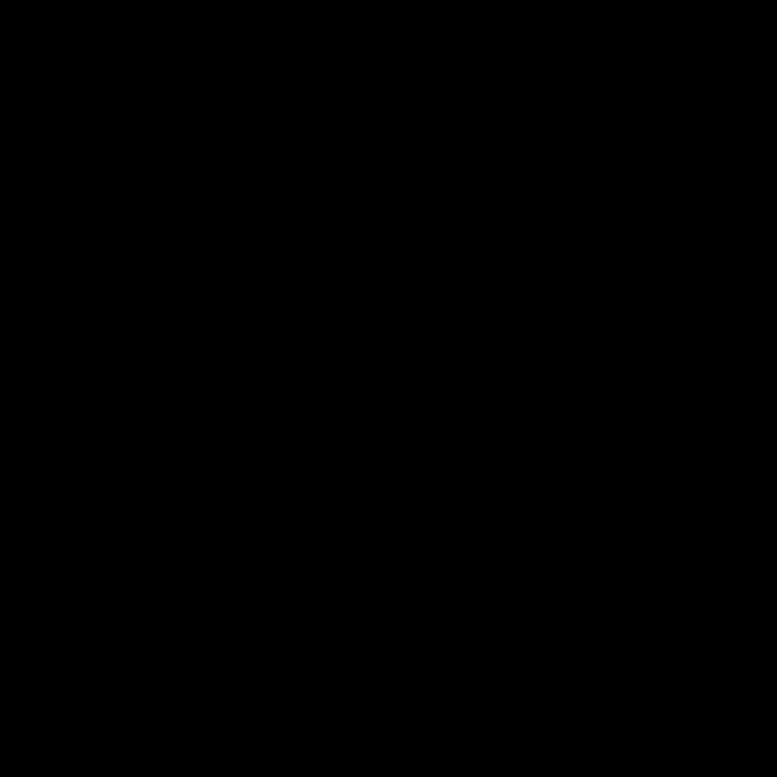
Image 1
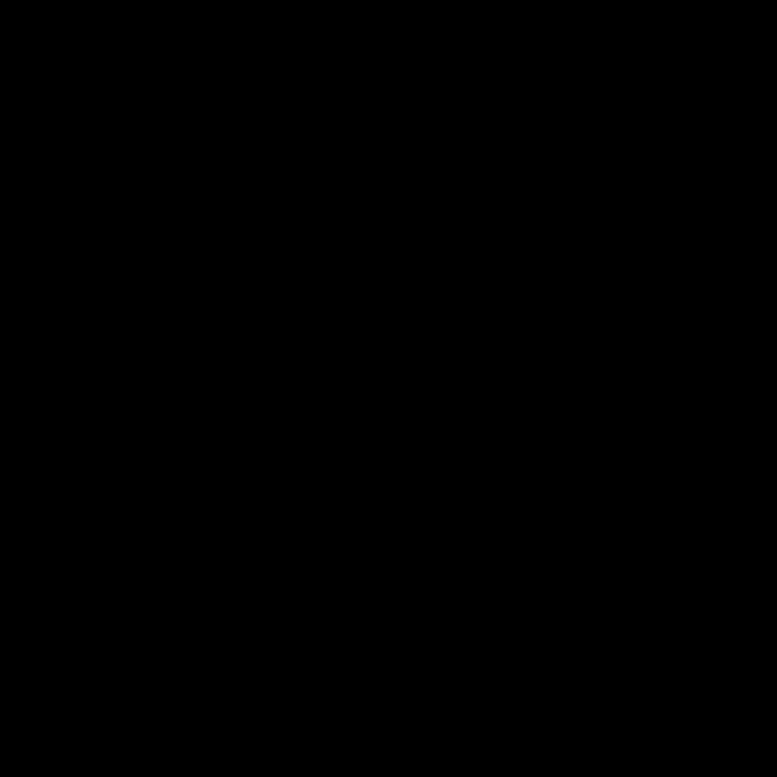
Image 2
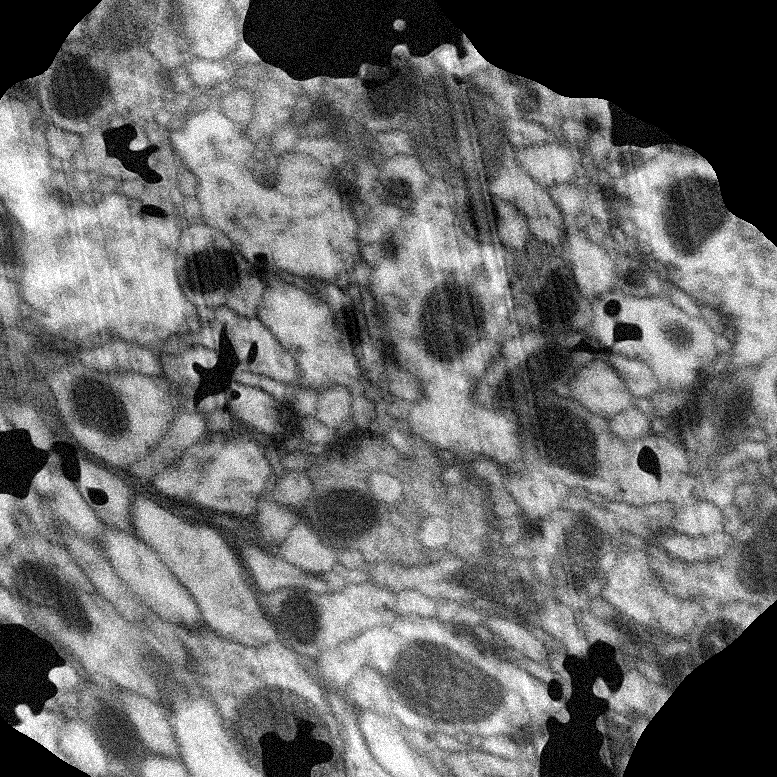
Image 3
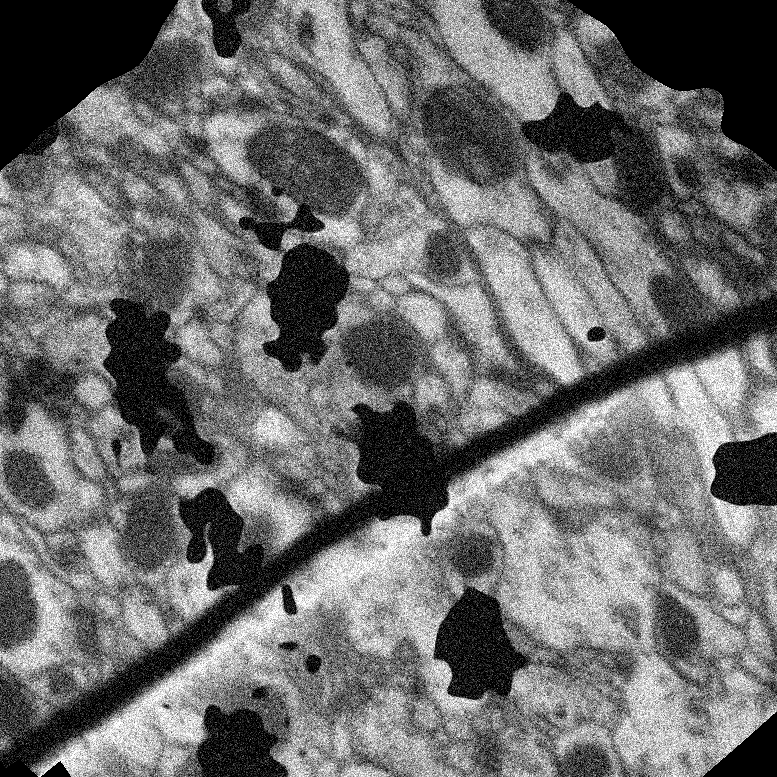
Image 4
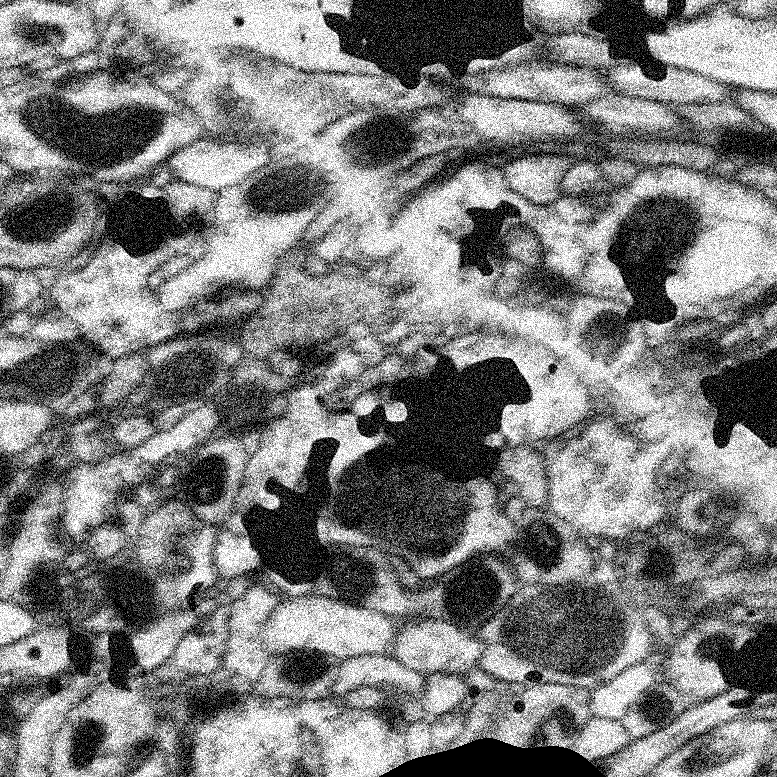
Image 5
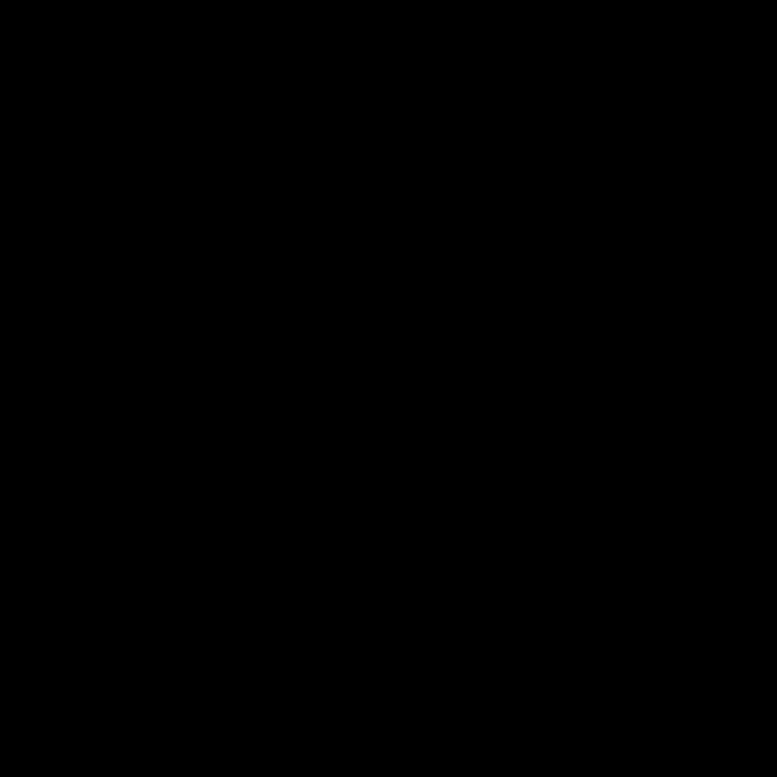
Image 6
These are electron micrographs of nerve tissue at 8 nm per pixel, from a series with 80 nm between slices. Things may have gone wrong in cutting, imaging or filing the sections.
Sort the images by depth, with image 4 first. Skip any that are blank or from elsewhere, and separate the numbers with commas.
4, 3, 5

